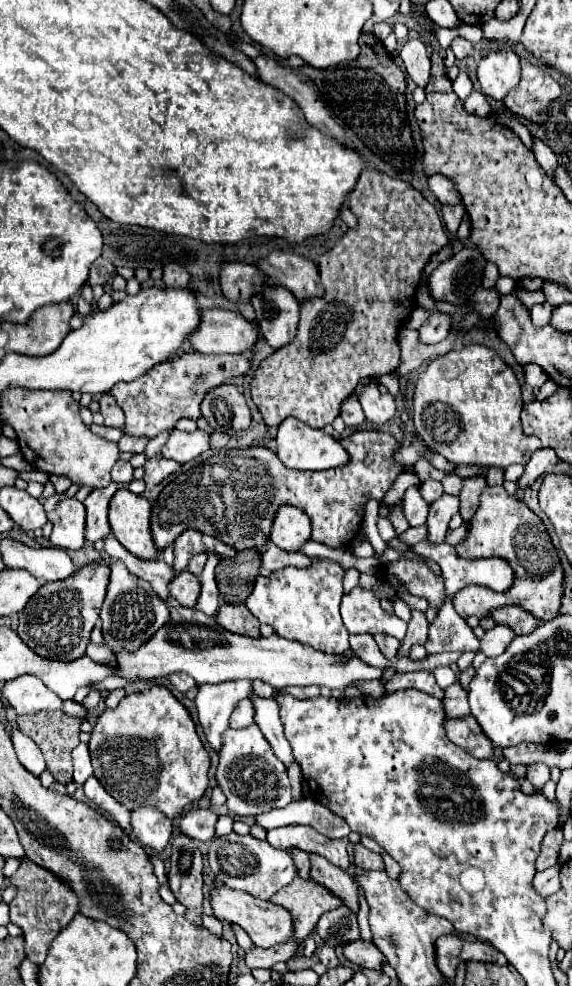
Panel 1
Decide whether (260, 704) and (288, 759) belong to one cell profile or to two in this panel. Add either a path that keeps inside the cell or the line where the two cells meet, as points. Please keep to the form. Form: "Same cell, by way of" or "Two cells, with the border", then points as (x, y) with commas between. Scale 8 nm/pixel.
Same cell, by way of (272, 738)

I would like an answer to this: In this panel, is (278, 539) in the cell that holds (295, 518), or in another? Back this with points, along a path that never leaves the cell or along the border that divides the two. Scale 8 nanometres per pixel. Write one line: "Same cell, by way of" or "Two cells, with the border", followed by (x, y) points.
Same cell, by way of (284, 533)

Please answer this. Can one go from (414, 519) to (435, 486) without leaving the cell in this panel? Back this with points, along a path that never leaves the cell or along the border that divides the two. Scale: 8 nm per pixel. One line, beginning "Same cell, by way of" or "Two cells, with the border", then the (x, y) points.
Two cells, with the border (419, 483), (419, 491), (421, 492), (423, 499), (425, 499), (425, 501), (428, 504), (430, 504)

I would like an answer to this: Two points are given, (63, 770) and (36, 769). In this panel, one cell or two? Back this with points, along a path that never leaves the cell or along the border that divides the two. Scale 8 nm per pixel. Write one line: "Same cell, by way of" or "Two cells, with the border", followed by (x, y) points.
Two cells, with the border (15, 728), (33, 739), (37, 744), (45, 758), (46, 770)

